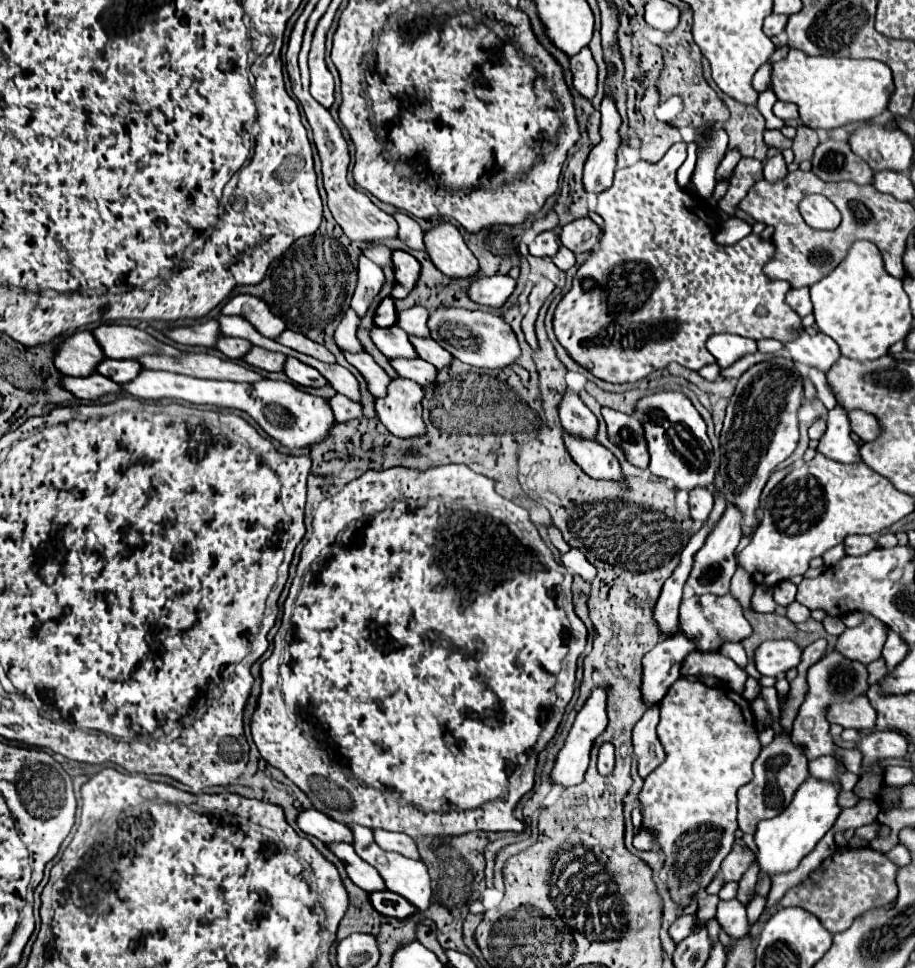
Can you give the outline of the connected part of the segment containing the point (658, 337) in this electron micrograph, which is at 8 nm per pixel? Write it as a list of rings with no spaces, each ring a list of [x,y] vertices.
[[[682,141],[682,143],[672,145],[668,149],[668,153],[658,163],[638,161],[636,165],[618,169],[614,173],[612,187],[608,187],[604,193],[598,193],[596,211],[604,219],[604,233],[600,237],[598,247],[592,251],[592,255],[588,257],[588,261],[574,275],[572,289],[558,303],[556,313],[554,313],[554,331],[556,331],[558,341],[568,351],[568,355],[574,361],[578,361],[582,367],[586,367],[594,377],[598,377],[602,381],[608,381],[608,383],[636,383],[640,379],[646,379],[650,373],[654,373],[658,369],[666,369],[672,361],[680,363],[680,365],[684,365],[688,369],[700,371],[702,367],[706,367],[710,363],[716,363],[716,357],[712,357],[712,353],[708,353],[708,349],[706,349],[706,341],[712,335],[718,335],[718,333],[734,333],[734,335],[750,337],[750,339],[756,339],[756,341],[766,339],[766,337],[772,337],[772,339],[778,339],[782,343],[788,343],[788,341],[794,341],[796,337],[800,337],[802,331],[804,331],[802,317],[792,307],[788,307],[784,303],[784,295],[790,291],[788,281],[770,279],[764,273],[764,265],[776,255],[774,243],[770,239],[762,239],[760,235],[754,235],[754,233],[750,233],[748,237],[740,239],[734,245],[720,245],[720,243],[716,243],[714,235],[718,231],[718,219],[714,215],[714,209],[710,207],[710,217],[708,217],[708,213],[706,213],[706,207],[708,205],[704,205],[704,201],[698,195],[694,195],[694,193],[690,195],[688,189],[682,189],[678,185],[678,181],[676,181],[676,171],[684,163],[684,159],[686,159],[686,143]]]

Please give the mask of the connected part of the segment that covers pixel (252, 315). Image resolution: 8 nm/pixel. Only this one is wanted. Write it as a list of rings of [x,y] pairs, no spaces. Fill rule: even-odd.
[[[252,295],[232,297],[224,305],[222,313],[224,315],[240,315],[240,317],[248,319],[260,333],[264,333],[266,337],[272,337],[272,339],[280,337],[280,333],[286,331],[286,323],[278,315],[274,315],[264,301],[260,301]]]

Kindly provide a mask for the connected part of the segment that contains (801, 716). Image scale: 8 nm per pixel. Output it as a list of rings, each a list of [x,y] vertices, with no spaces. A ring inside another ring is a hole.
[[[822,657],[818,663],[814,663],[808,673],[806,673],[806,681],[808,681],[808,693],[804,703],[800,705],[798,717],[794,719],[794,727],[792,727],[792,743],[802,747],[804,755],[808,761],[818,759],[822,755],[840,755],[845,767],[861,776],[860,763],[862,762],[862,754],[858,749],[841,748],[830,737],[830,723],[826,719],[828,713],[828,705],[838,703],[838,701],[852,701],[856,697],[866,695],[868,691],[868,669],[866,665],[862,665],[860,661],[852,661],[848,657]]]

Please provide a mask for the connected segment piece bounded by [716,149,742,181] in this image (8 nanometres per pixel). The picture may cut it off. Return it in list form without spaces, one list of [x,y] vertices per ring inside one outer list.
[[[736,149],[726,151],[726,155],[724,155],[724,159],[722,159],[722,163],[720,163],[718,171],[716,171],[718,181],[720,181],[720,179],[724,179],[724,177],[730,177],[730,173],[734,171],[734,167],[736,167],[736,163],[738,163],[740,159],[742,159],[742,157],[740,157],[740,153],[738,153]]]

